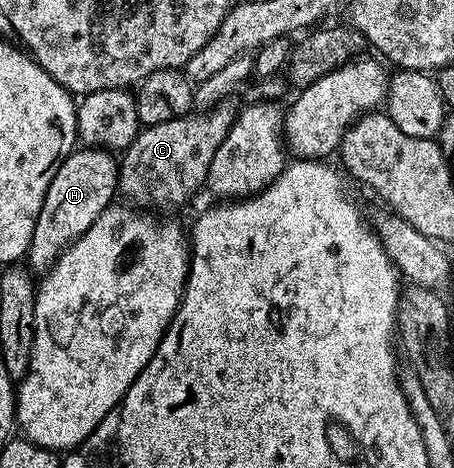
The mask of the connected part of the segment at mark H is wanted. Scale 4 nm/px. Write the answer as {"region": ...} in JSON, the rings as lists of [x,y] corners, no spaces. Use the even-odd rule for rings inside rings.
{"region":[[[81,146],[64,158],[58,173],[54,173],[54,181],[50,181],[50,189],[46,189],[42,213],[38,213],[38,221],[34,221],[34,237],[26,256],[27,266],[33,272],[47,273],[60,254],[71,243],[78,241],[78,237],[82,237],[82,233],[86,233],[86,229],[98,221],[106,208],[113,206],[115,199],[112,198],[118,195],[118,177],[117,156],[102,147]]]}

